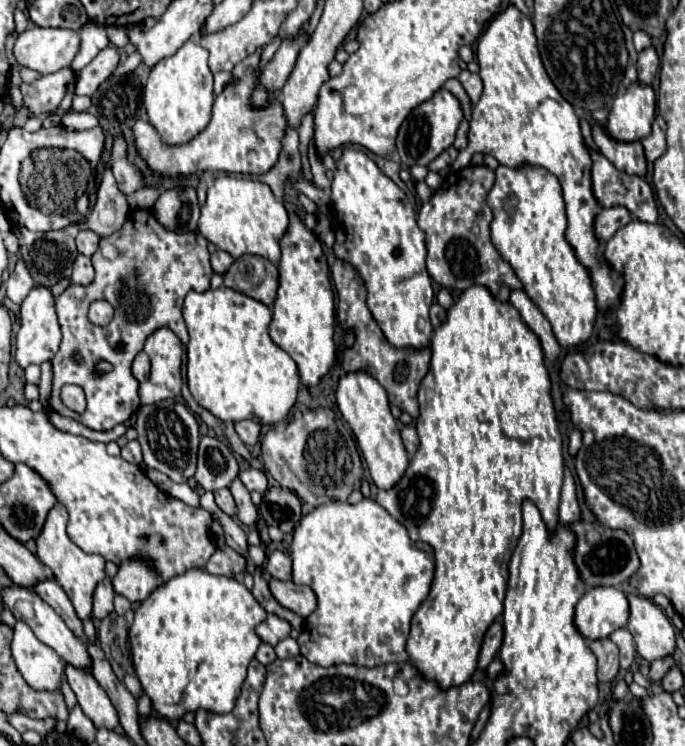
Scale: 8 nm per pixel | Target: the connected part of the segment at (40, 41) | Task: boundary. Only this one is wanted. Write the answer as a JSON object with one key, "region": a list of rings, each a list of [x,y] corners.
{"region":[[[33,27],[17,37],[13,53],[21,67],[47,75],[69,67],[79,51],[79,43],[79,33],[73,29]]]}

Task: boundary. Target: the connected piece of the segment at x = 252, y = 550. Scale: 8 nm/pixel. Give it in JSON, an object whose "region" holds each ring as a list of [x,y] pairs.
{"region":[[[249,545],[249,565],[247,571],[253,573],[255,565],[261,565],[265,561],[265,547]]]}

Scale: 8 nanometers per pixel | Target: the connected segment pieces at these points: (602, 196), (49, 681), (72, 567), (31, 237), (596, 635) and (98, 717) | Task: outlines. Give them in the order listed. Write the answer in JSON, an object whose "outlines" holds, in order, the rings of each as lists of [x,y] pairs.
{"outlines":[[[[591,153],[591,159],[593,159],[593,195],[601,207],[627,205],[627,209],[631,209],[633,217],[647,221],[647,223],[659,223],[659,213],[657,213],[657,205],[653,199],[653,189],[645,178],[636,175],[630,177],[626,173],[621,173],[601,153]]],[[[17,621],[13,635],[13,657],[17,669],[25,677],[25,681],[39,691],[55,691],[61,687],[63,665],[65,661],[49,647],[43,645],[27,623]]],[[[55,503],[55,507],[49,511],[47,521],[43,525],[43,531],[39,533],[37,541],[37,557],[51,565],[55,573],[55,581],[65,589],[65,593],[71,597],[75,611],[79,613],[79,619],[91,617],[91,597],[95,591],[95,585],[103,581],[105,577],[105,559],[101,555],[89,555],[83,549],[79,549],[69,537],[67,537],[67,509],[61,503]]],[[[85,221],[79,225],[69,225],[65,229],[47,231],[47,233],[33,233],[27,227],[15,227],[15,235],[17,235],[19,247],[21,247],[21,257],[23,257],[23,261],[27,261],[27,267],[31,269],[31,275],[35,277],[35,285],[53,287],[59,279],[65,279],[71,275],[71,265],[77,257],[75,235],[83,227],[87,227]]],[[[589,587],[585,595],[577,603],[575,611],[575,623],[585,639],[603,639],[609,637],[615,629],[625,627],[629,619],[629,601],[625,593],[617,587]]],[[[65,665],[65,677],[77,695],[83,713],[95,723],[95,727],[115,729],[119,725],[115,707],[111,705],[107,693],[89,671],[77,669],[73,665]]]]}

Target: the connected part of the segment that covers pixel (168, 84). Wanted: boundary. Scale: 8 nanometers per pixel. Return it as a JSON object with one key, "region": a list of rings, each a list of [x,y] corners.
{"region":[[[187,41],[175,55],[161,59],[149,73],[145,87],[145,109],[149,123],[155,125],[167,145],[183,145],[195,133],[207,127],[213,107],[213,73],[207,65],[207,49],[195,41]]]}

